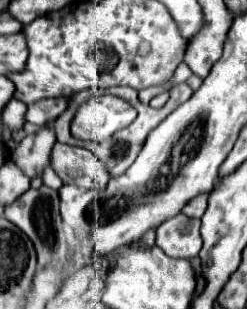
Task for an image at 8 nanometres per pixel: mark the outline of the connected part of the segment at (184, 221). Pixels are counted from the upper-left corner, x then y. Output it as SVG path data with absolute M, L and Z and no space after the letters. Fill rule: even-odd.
M178 215L156 229L156 245L170 257L192 259L202 249L200 219Z

